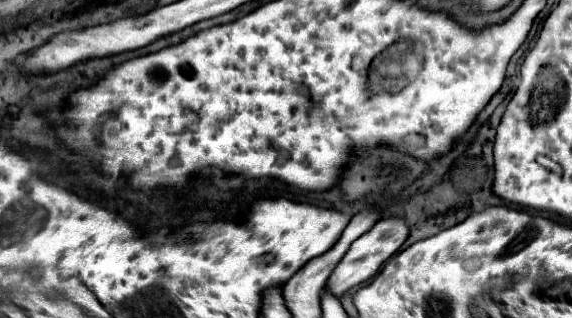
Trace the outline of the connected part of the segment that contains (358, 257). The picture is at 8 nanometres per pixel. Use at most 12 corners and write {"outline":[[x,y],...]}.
{"outline":[[403,218],[379,220],[333,270],[335,296],[371,280],[409,236]]}

